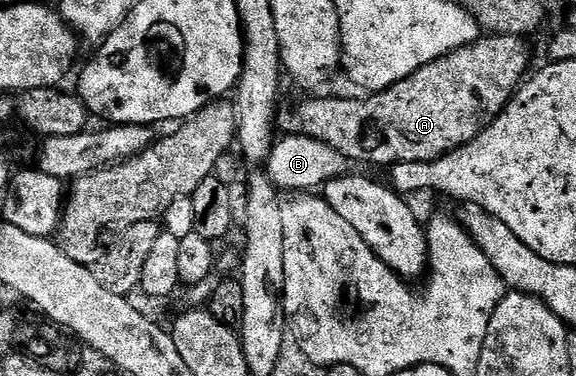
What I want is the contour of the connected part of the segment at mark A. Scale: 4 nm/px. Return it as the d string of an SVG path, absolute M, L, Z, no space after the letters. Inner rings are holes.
M487 33L476 39L475 42L465 45L456 51L451 51L445 57L441 57L421 69L417 69L417 73L413 73L408 79L397 81L392 87L386 87L383 91L377 91L363 97L367 99L307 99L304 103L297 104L292 111L280 110L277 115L277 123L284 132L313 137L317 141L337 149L337 153L341 153L349 161L355 162L356 159L359 163L372 163L373 166L383 167L383 169L390 168L392 163L412 163L413 161L429 161L432 163L435 159L442 157L442 155L447 155L461 145L476 139L507 108L507 102L515 96L516 91L519 90L525 76L528 74L527 66L531 63L531 51L527 48L527 43L528 40L526 38L518 35L493 35Z

